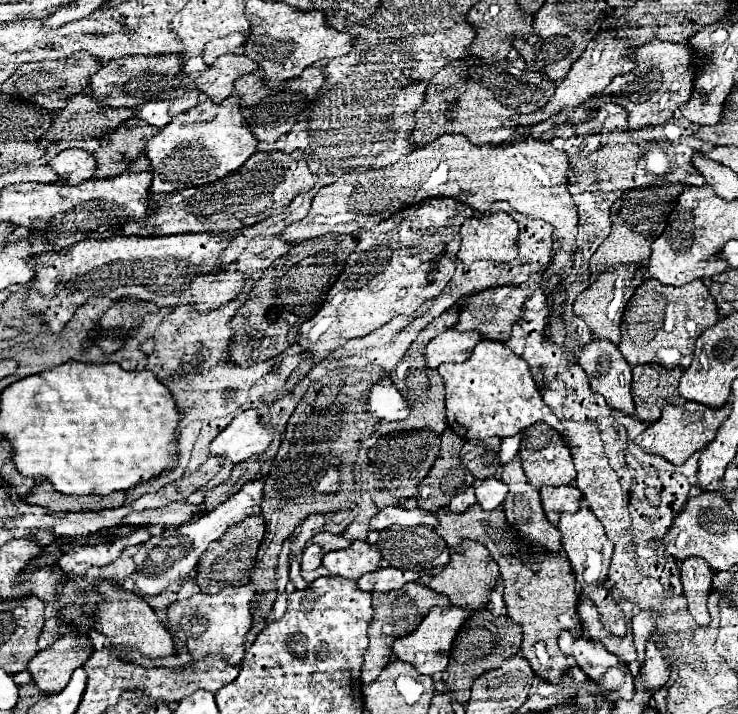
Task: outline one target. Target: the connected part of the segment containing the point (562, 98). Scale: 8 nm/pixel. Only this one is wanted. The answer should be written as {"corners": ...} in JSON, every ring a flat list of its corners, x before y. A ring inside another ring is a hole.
{"corners":[[609,32,599,34,595,40,589,42,589,46,587,46,587,50,583,52,583,56,571,66,571,70,565,74,565,78,557,84,553,98,551,98,541,110,529,114,529,122,527,122,527,124,533,126,533,122,543,122,543,120,547,120,551,114,561,112,561,110,567,108,567,106,579,106,579,104,589,102,591,96,595,96,597,92,603,92,603,88,611,82,613,76,617,76,617,74,627,74,627,72,631,72,631,70,635,68,635,62,629,58,629,54,631,54,631,50,627,48,627,42,617,40,617,38,615,38,613,34,609,34]]}

